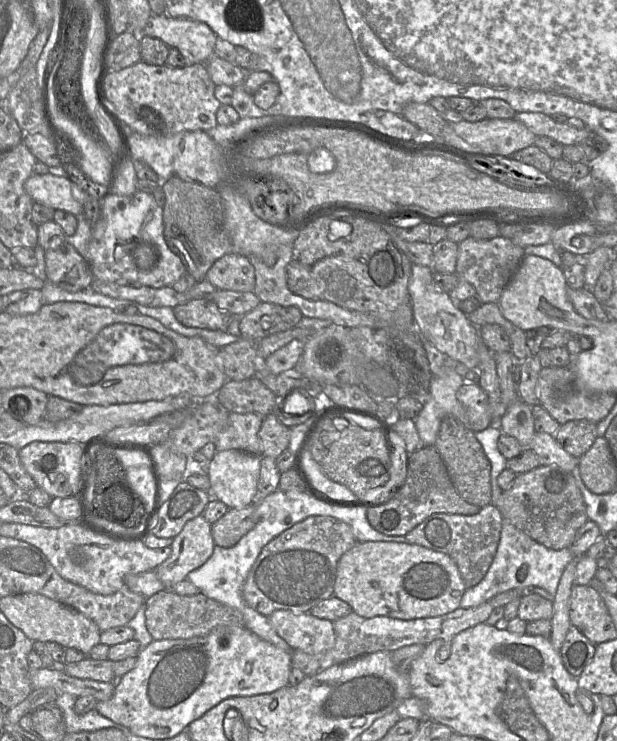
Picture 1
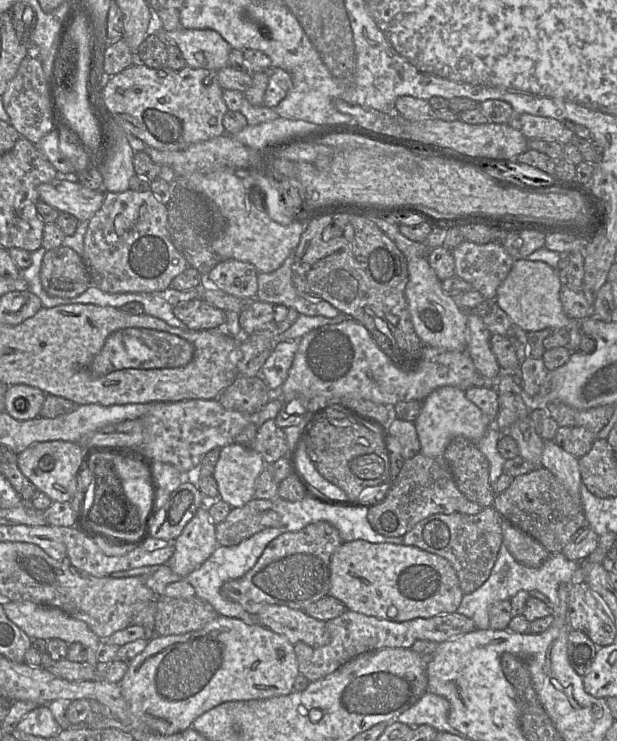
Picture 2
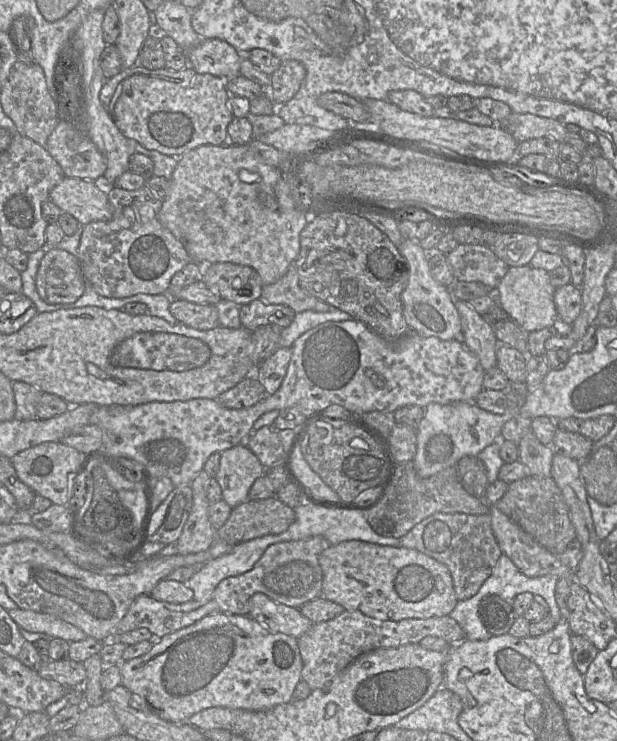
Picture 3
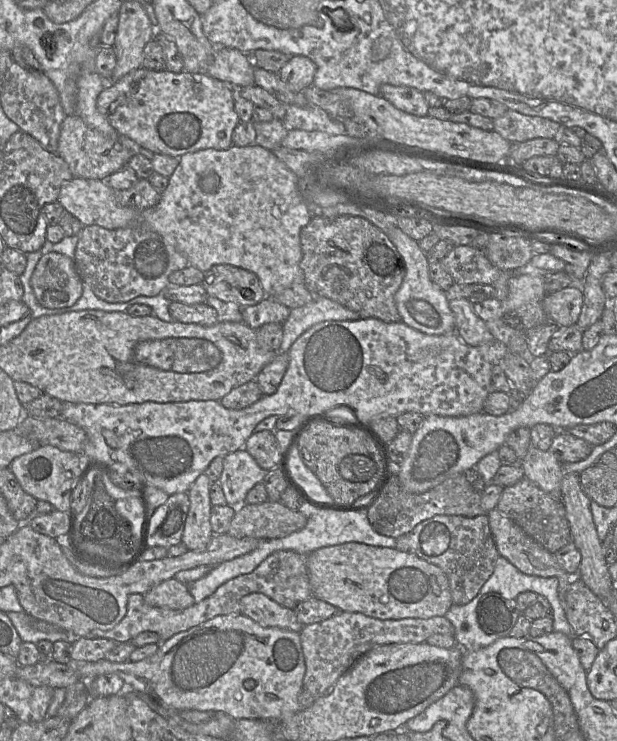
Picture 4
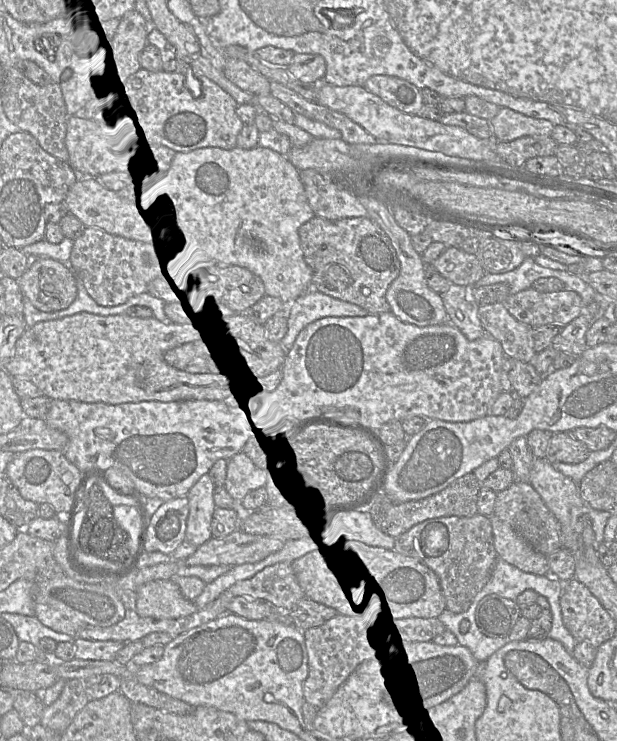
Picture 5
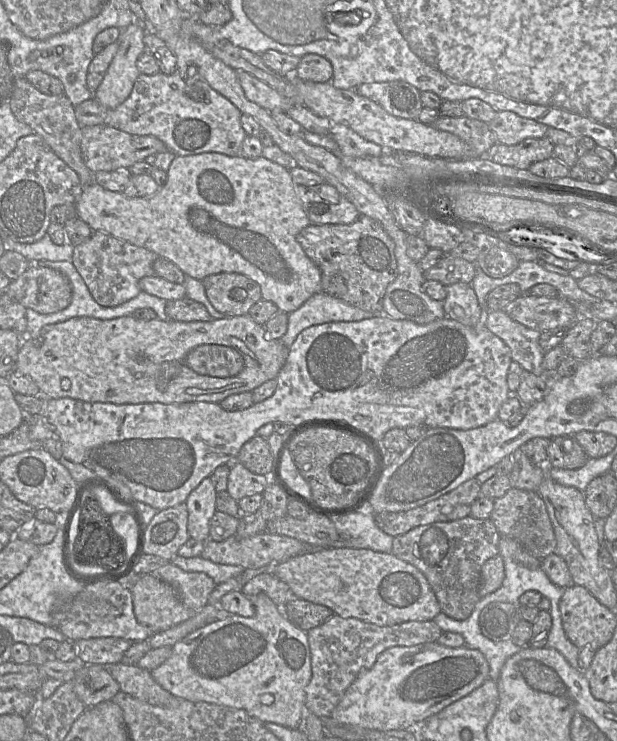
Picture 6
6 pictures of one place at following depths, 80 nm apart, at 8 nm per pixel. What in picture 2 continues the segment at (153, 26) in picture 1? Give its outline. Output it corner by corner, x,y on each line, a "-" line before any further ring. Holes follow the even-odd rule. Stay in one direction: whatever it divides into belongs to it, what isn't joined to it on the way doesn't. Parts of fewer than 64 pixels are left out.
187,29
166,31
157,34
166,43
174,43
182,52
187,66
218,71
229,66
231,45
212,29

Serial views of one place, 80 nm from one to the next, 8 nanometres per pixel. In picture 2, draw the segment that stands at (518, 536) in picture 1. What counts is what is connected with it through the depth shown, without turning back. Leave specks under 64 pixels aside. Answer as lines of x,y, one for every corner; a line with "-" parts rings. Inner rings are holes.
502,544
489,578
474,592
463,595
456,612
472,619
476,629
486,630
489,629
489,608
496,602
510,601
519,591
539,591
549,599
553,610
559,604
558,589
562,583
583,583
583,568
579,563
568,560
563,553
556,553
539,568
526,567
517,562

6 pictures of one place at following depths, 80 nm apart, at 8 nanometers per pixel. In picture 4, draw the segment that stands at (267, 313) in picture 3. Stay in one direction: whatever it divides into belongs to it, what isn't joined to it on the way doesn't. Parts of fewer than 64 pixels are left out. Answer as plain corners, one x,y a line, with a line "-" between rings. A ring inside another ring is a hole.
265,297
258,304
242,308
243,323
253,330
268,323
283,324
290,309
273,298

